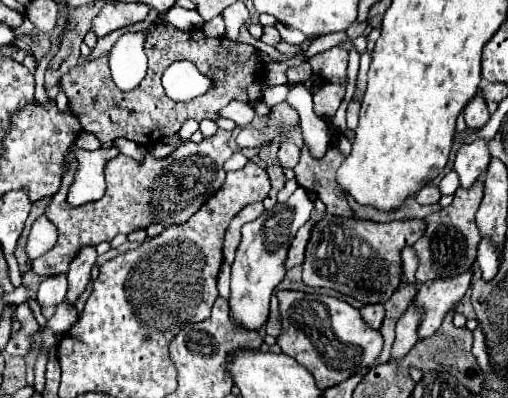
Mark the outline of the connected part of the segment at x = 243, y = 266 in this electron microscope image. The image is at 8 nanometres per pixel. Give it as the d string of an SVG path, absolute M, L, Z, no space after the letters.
M300 186L288 202L276 204L270 210L264 210L256 220L244 224L242 240L236 250L236 258L232 262L232 280L230 280L230 310L234 322L242 324L248 330L258 330L268 318L270 296L278 282L284 278L284 258L292 238L298 228L302 228L314 212L314 204L310 202L306 190Z

